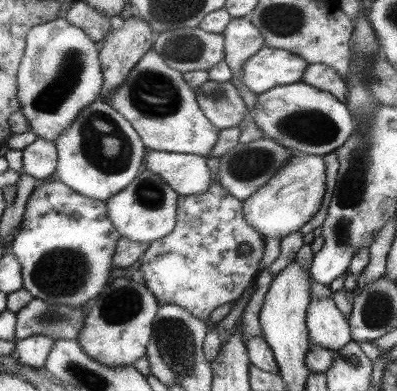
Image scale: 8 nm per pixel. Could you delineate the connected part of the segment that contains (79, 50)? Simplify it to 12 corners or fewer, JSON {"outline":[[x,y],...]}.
{"outline":[[60,16],[27,32],[16,100],[55,142],[98,100],[98,44]]}

